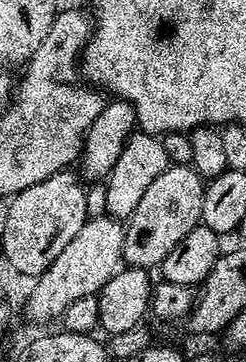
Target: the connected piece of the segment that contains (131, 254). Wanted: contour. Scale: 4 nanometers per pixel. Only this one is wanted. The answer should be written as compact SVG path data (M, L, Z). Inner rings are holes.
M168 165L167 170L161 172L161 176L153 180L153 184L149 184L145 196L141 196L137 208L133 208L130 218L126 219L125 244L123 245L124 263L127 266L140 266L146 271L150 271L151 266L162 267L165 256L169 256L169 252L173 252L173 248L177 248L177 244L181 244L181 240L185 240L185 236L189 236L189 232L193 232L193 228L202 223L201 204L204 189L205 180L191 166Z

